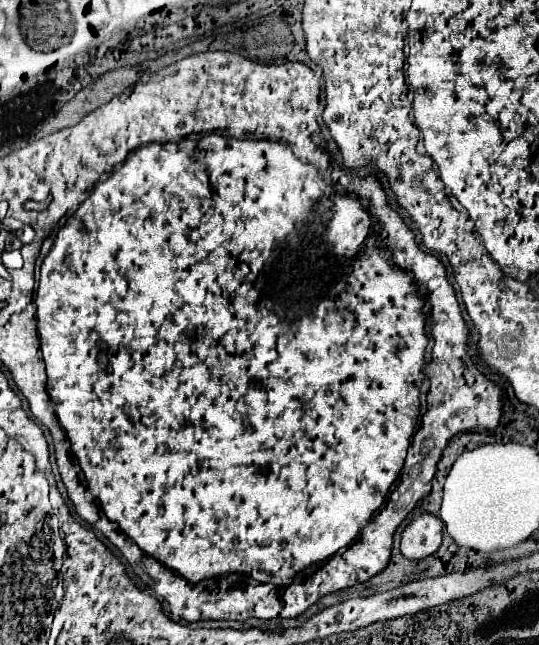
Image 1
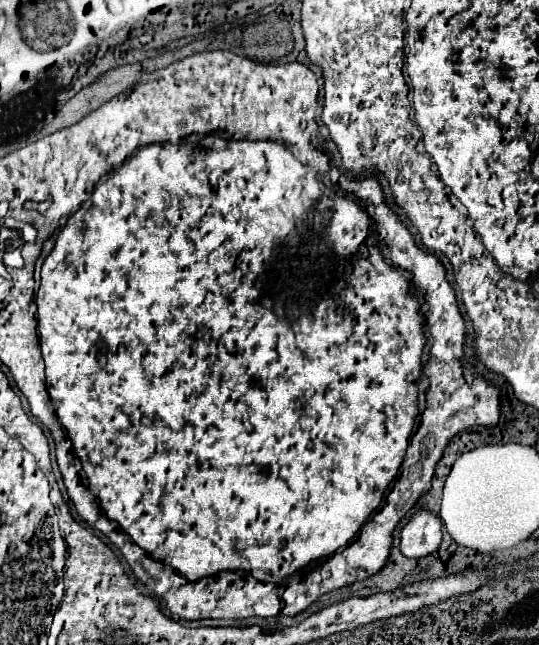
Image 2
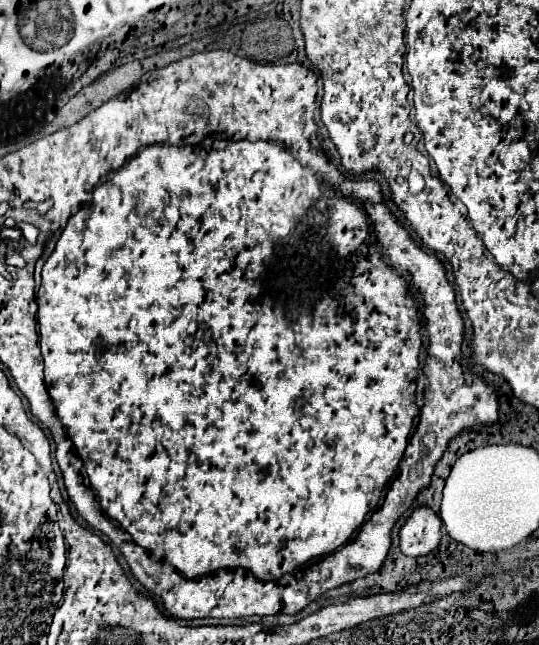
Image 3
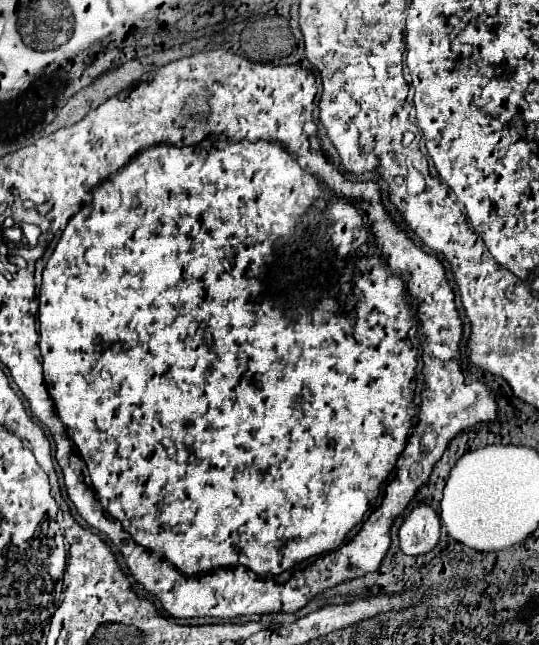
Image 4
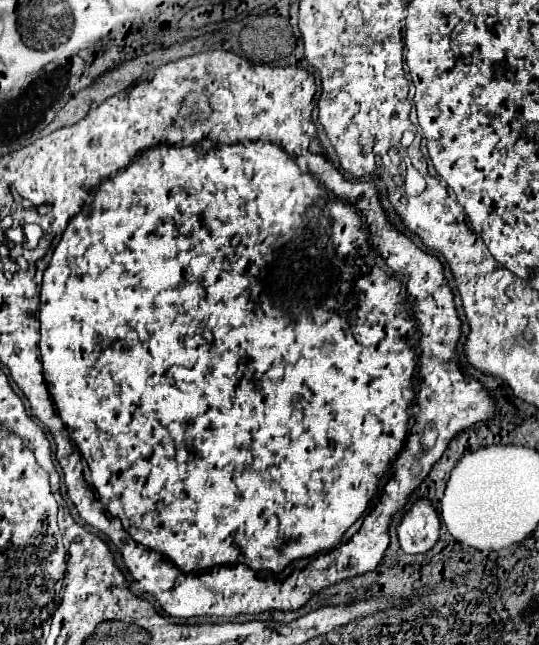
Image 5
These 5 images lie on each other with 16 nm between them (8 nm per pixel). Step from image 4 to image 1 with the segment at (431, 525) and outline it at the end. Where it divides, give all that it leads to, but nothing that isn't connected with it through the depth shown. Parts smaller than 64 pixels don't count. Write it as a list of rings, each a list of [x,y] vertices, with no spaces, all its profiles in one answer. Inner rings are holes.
[[[432,514],[416,516],[402,532],[400,552],[408,560],[422,560],[432,556],[442,544],[442,522]]]

